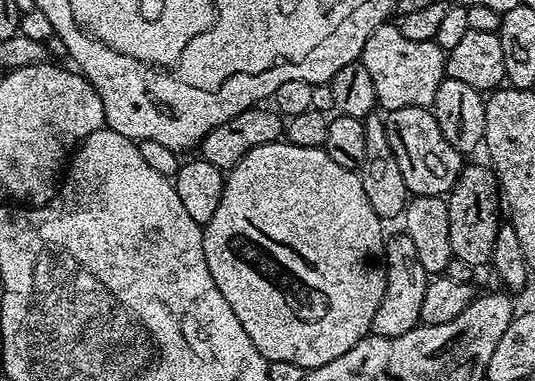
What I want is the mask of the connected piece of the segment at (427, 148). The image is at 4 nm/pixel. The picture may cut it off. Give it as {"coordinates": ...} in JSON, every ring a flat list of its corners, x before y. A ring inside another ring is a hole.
{"coordinates":[[407,107,394,109,383,116,386,129,386,141,390,141,390,149,398,161,398,169,402,169,402,178,406,180,406,189,412,195,447,196,452,186,458,181,460,170,466,165,465,156,446,137,442,137,442,129,438,129,438,121,431,110,426,107]]}

